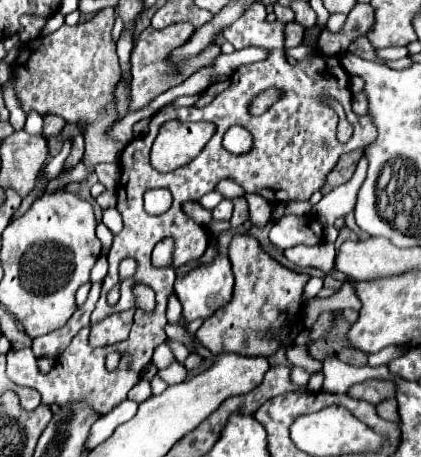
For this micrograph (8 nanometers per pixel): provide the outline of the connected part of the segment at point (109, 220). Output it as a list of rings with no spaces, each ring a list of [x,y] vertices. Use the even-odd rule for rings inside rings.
[[[116,207],[104,211],[104,219],[102,219],[102,223],[104,223],[114,235],[122,231],[122,217],[120,217],[120,213],[118,213]]]

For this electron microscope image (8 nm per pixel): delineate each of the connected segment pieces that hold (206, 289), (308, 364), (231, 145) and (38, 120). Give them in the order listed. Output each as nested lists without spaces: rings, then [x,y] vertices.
[[[222,253],[212,263],[198,265],[188,273],[176,277],[176,283],[174,283],[174,293],[182,305],[182,315],[186,323],[194,319],[210,317],[214,311],[218,311],[222,305],[226,305],[232,299],[232,289],[234,289],[234,275],[232,275],[230,259],[228,255],[222,255]]]
[[[290,345],[284,351],[286,351],[288,363],[292,367],[300,367],[300,369],[304,369],[310,375],[314,375],[314,373],[318,373],[322,369],[322,363],[316,361],[316,359],[312,359],[310,353],[308,353],[308,349],[304,345]]]
[[[230,127],[224,135],[224,147],[234,155],[244,155],[252,149],[252,135],[242,127]]]
[[[30,113],[26,117],[26,131],[30,131],[30,135],[44,135],[42,133],[42,117],[38,117],[38,113]]]

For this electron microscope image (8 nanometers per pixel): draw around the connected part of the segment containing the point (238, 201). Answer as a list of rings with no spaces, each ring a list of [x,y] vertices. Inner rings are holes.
[[[236,197],[232,199],[232,203],[234,203],[234,213],[232,213],[230,223],[232,227],[240,227],[244,221],[248,221],[248,203],[244,197]]]

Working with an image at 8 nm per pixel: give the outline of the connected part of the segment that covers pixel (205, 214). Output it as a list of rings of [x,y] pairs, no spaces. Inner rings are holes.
[[[186,202],[183,211],[198,225],[207,226],[212,221],[211,211],[204,209],[197,202]]]

